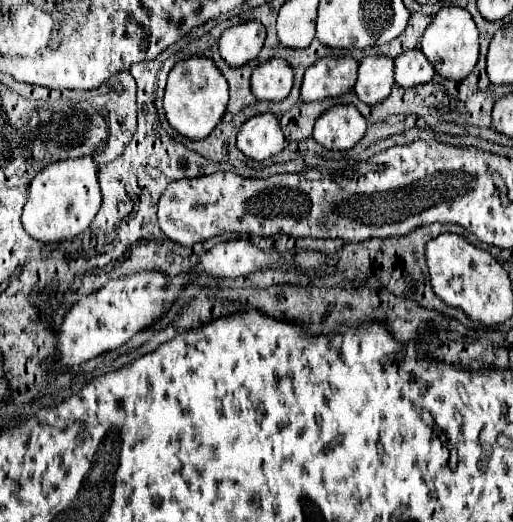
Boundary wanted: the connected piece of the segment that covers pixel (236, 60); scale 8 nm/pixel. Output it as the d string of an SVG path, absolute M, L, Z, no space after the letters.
M247 21L225 29L219 39L219 53L229 65L241 67L259 55L263 41L265 27L259 21Z

